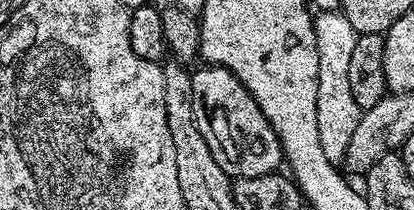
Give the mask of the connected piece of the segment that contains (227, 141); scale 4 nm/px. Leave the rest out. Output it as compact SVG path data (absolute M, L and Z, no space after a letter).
M212 64L202 67L202 70L192 71L195 118L222 171L233 180L274 173L283 162L279 136L275 136L275 128L271 128L267 116L263 116L251 92L247 92L227 68Z

